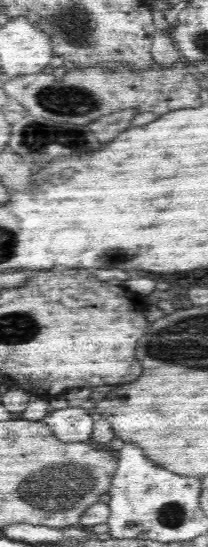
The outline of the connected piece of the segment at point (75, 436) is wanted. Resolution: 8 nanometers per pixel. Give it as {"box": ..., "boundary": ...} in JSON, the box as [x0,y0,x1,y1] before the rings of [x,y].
{"box":[43,407,97,443],"boundary":[[[70,407],[48,412],[43,422],[50,427],[52,433],[64,443],[89,441],[92,425],[97,416],[86,413],[80,407]]]}

